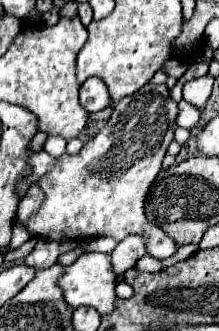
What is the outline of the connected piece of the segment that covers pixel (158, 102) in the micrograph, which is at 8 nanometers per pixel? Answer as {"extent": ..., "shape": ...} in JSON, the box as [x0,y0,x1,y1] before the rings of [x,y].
{"extent":[27,84,177,260],"shape":[[[145,84],[139,92],[119,100],[107,120],[107,128],[85,142],[79,154],[59,156],[55,166],[37,180],[45,198],[41,208],[27,220],[27,232],[57,242],[87,236],[109,236],[121,242],[127,234],[143,234],[147,252],[153,258],[165,260],[173,256],[177,244],[161,228],[147,222],[143,206],[161,170],[165,150],[173,140],[175,118],[177,102],[169,98],[165,84]]]}

